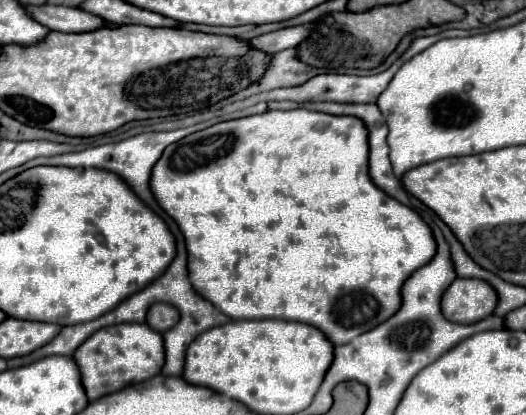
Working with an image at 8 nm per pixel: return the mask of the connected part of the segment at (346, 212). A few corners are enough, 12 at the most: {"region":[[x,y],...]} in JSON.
{"region":[[307,109],[171,143],[151,191],[231,319],[335,345],[437,253]]}

